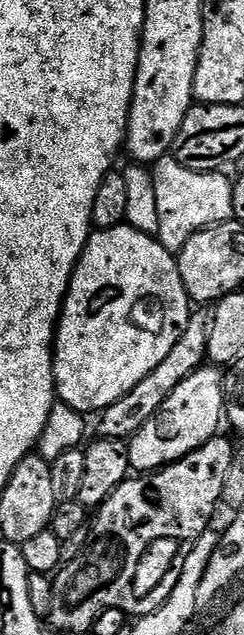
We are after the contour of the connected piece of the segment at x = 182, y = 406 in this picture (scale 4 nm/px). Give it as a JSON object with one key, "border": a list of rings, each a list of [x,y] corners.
{"border":[[[200,368],[195,370],[165,400],[165,404],[135,433],[129,442],[129,460],[135,472],[162,470],[171,462],[185,457],[189,452],[204,446],[220,433],[219,421],[225,418],[225,378],[218,369]]]}

